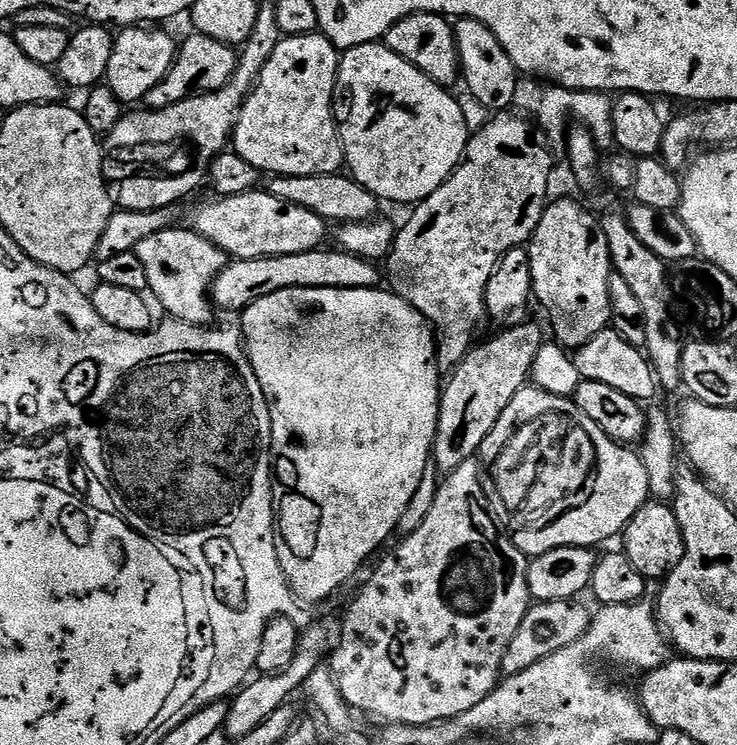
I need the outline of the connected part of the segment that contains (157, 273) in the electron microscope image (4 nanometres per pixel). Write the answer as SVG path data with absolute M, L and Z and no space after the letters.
M177 226L150 234L150 238L138 242L135 254L146 270L148 292L156 295L155 303L160 303L171 319L197 326L213 323L212 283L220 277L226 263L225 252L213 240L207 240L195 230L187 232L183 226Z

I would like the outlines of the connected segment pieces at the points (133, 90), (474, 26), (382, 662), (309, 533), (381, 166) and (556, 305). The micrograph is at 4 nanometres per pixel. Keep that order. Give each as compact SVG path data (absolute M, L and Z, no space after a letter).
M124 26L115 33L114 51L110 54L110 66L106 66L104 80L125 106L143 102L146 94L166 78L170 66L176 61L177 41L172 41L170 33L155 32L154 29L152 26Z
M457 19L454 31L460 55L463 87L470 94L474 94L474 98L478 98L478 102L482 102L482 106L487 108L489 113L500 114L511 109L516 102L518 73L514 62L510 62L510 54L506 54L502 42L498 42L496 35L477 20Z
M473 458L462 462L454 471L447 473L439 481L439 488L434 504L418 530L409 536L403 537L401 543L389 556L379 557L380 565L372 572L372 577L360 588L360 593L352 600L348 613L342 616L341 636L339 644L330 655L330 667L333 678L338 682L338 690L342 690L342 698L357 713L365 717L373 716L380 720L381 725L405 724L406 726L426 726L437 724L439 720L449 720L458 714L466 714L466 710L478 706L482 698L486 698L502 679L502 658L506 658L506 646L510 646L510 638L518 634L518 626L526 618L530 605L533 603L530 586L528 585L529 557L524 555L518 546L514 546L512 537L498 521L492 517L493 509L490 507L490 492L486 487L486 480L480 477L482 465L479 459Z
M291 288L266 294L242 313L242 343L254 374L268 400L272 419L272 502L276 514L278 562L292 587L293 596L316 604L332 596L380 547L393 538L402 514L422 482L426 464L433 459L432 444L440 417L442 376L436 362L436 341L431 324L414 306L391 290L379 288Z
M382 42L347 49L336 72L334 100L337 105L348 104L338 127L344 143L344 162L352 179L384 202L393 200L396 204L415 206L434 194L460 165L470 139L460 101L448 92L451 91L445 85L435 84L422 70L394 54Z
M553 199L526 247L534 300L544 307L552 323L555 343L565 350L575 350L609 327L612 319L610 284L614 269L612 252L599 219L595 220L576 200Z

